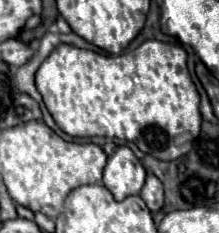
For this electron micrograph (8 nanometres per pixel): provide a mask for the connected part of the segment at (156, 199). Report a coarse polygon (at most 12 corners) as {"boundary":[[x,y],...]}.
{"boundary":[[148,176],[140,190],[150,212],[164,206],[164,188],[156,176]]}

